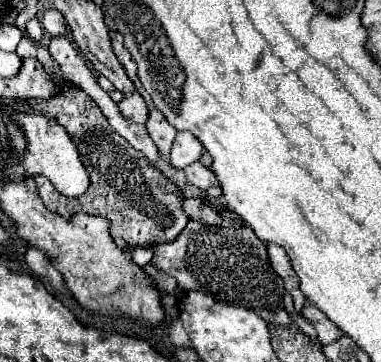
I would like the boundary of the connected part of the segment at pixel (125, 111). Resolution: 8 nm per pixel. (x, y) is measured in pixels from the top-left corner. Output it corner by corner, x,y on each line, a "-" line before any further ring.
132,93
132,95
126,95
120,103
118,103
118,109
120,113
132,121
132,123
144,123
146,117
148,117
148,107
142,99
140,93

